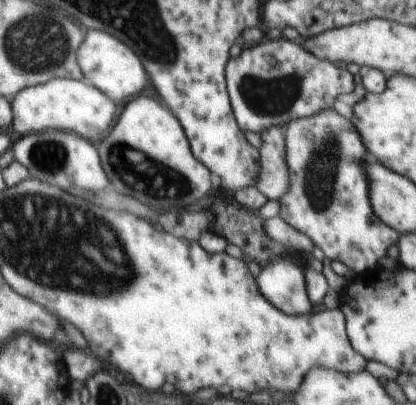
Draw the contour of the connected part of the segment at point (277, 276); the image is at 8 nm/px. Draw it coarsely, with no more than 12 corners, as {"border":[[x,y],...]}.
{"border":[[285,256],[255,282],[283,314],[309,314],[303,268]]}

